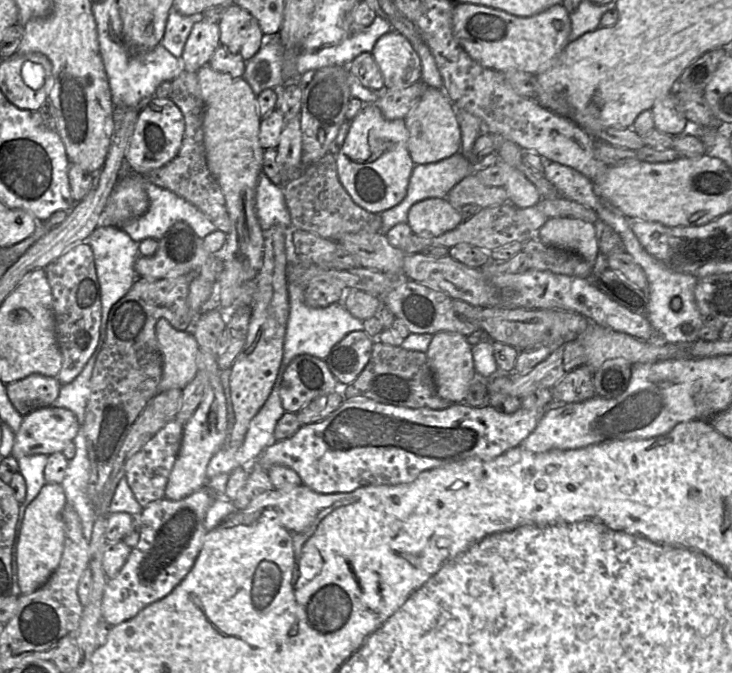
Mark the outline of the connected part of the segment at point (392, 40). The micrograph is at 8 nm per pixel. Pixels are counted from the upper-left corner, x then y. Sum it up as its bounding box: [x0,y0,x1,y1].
[373,30,422,89]

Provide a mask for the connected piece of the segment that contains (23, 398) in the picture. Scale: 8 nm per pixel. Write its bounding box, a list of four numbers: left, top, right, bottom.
[6,373,61,417]

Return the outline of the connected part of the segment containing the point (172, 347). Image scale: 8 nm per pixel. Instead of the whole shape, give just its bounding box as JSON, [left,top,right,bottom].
[156,318,199,393]

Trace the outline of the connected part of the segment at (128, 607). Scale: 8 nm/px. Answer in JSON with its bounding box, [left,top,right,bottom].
[102,488,214,626]

